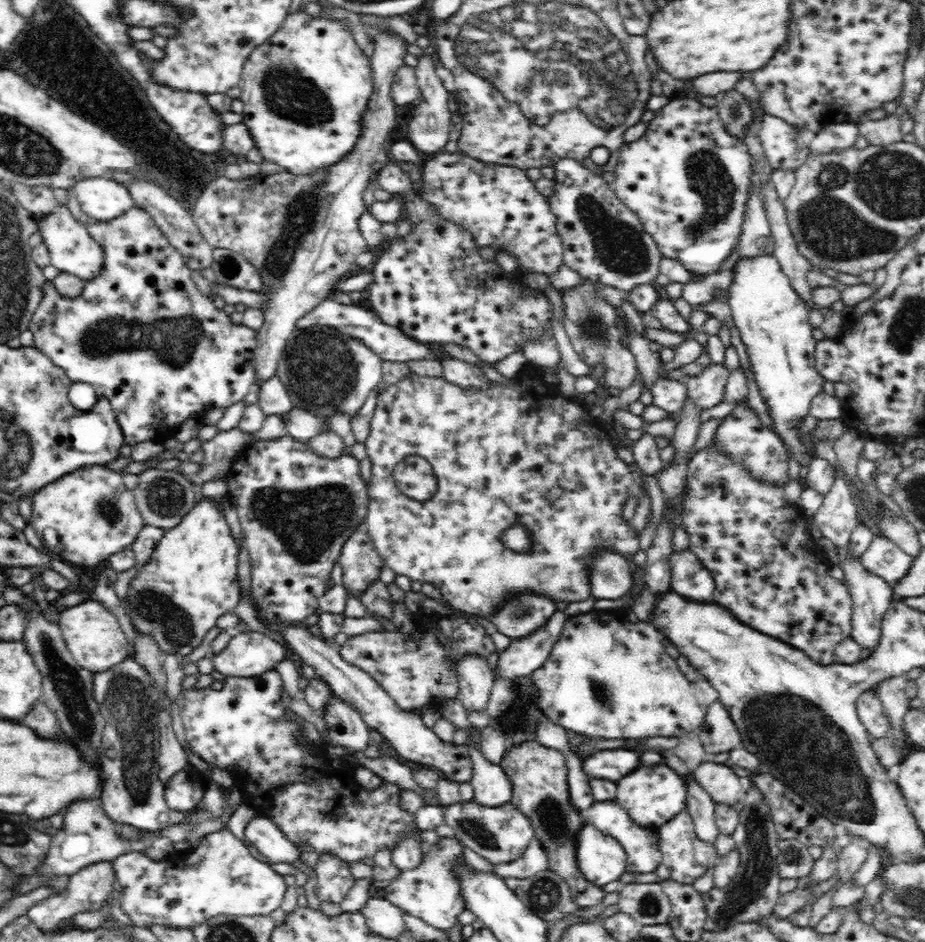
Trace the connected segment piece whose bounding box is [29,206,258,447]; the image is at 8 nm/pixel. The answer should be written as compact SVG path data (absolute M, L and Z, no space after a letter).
M140 206L131 208L118 218L113 218L109 221L94 220L94 224L86 224L85 227L88 229L89 236L103 249L104 270L101 270L100 276L84 283L83 291L79 297L66 298L56 290L52 283L44 283L43 299L40 306L37 306L29 324L29 330L33 332L34 346L47 354L56 366L65 370L73 383L85 382L86 384L91 384L99 397L108 398L121 432L123 432L125 444L132 447L138 442L146 442L146 440L162 443L166 439L174 437L180 424L188 420L188 418L195 417L202 420L203 416L212 409L222 409L225 412L233 404L243 401L244 396L255 385L256 369L254 369L254 360L255 350L258 346L257 330L252 330L252 327L247 327L243 324L234 326L230 321L230 315L218 310L214 306L213 299L198 290L196 284L190 279L191 269L187 266L182 255L176 251L176 247L171 245L166 234L162 234L158 230L158 225L154 224L152 218L146 216L146 211L140 209Z

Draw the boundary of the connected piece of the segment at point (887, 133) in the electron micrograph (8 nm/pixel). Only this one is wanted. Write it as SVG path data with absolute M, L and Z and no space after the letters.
M888 114L882 120L866 120L857 128L859 135L868 141L869 145L886 146L903 140L901 122L896 114Z

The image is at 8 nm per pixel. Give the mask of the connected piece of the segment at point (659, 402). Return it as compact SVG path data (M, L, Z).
M659 378L651 388L653 405L676 415L682 410L689 392L684 381Z

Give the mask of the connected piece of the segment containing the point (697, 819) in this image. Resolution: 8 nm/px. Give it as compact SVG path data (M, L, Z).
M691 773L684 774L687 783L687 808L695 824L697 837L703 842L714 844L719 835L716 827L716 804Z

